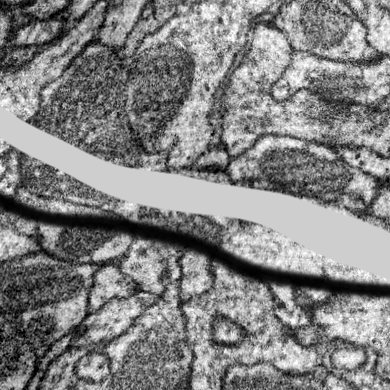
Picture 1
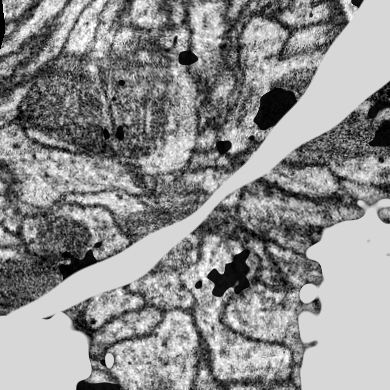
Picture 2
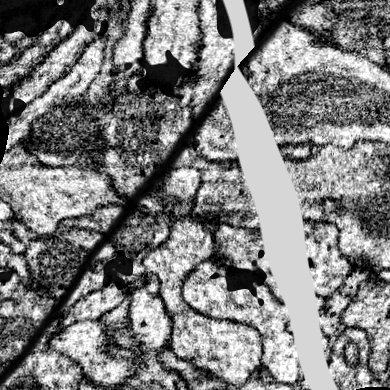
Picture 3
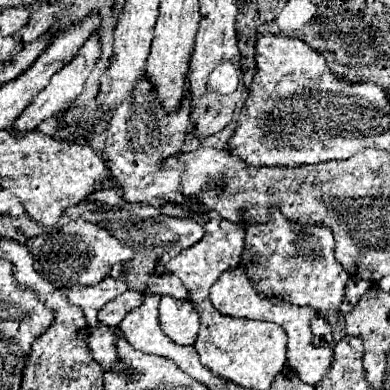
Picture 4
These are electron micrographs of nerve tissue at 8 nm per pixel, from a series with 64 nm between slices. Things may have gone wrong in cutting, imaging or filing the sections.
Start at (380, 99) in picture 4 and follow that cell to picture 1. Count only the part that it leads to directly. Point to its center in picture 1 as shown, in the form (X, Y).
(249, 110)

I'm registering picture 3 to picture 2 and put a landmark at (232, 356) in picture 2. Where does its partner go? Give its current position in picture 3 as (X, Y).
(194, 336)

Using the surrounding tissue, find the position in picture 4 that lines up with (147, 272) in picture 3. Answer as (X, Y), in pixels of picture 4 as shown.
(172, 278)

